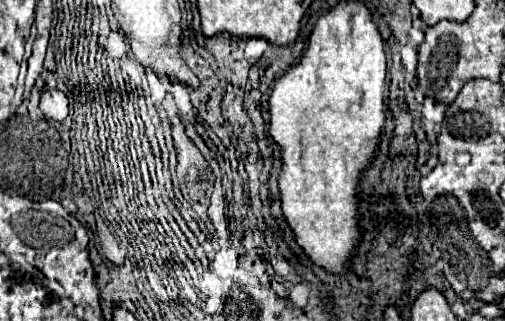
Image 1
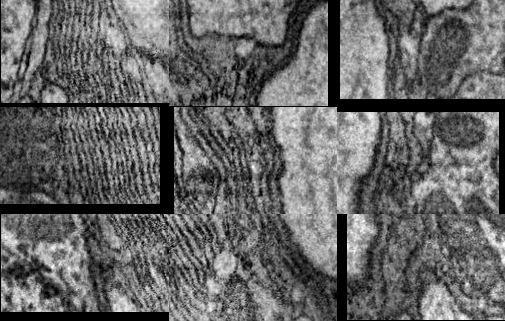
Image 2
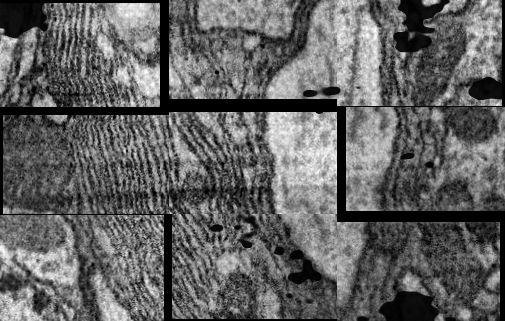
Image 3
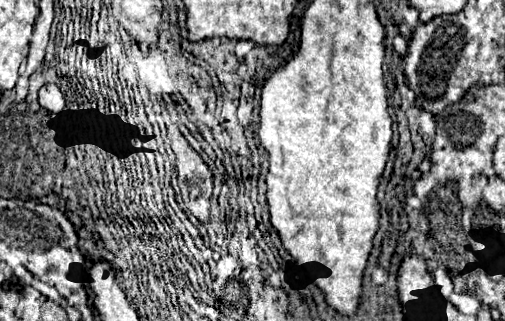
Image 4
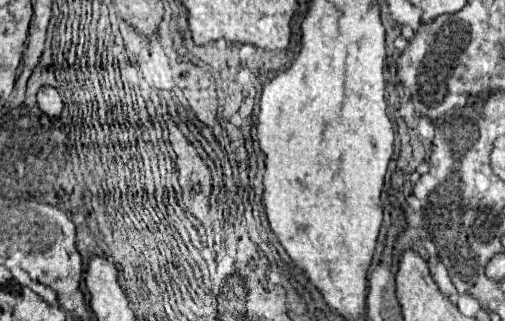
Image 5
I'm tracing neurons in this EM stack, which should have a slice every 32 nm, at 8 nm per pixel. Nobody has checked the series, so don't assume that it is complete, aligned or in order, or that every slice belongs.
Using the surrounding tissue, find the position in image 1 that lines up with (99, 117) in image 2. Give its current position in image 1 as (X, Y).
(108, 128)

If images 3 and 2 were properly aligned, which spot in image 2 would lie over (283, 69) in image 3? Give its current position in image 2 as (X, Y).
(274, 76)

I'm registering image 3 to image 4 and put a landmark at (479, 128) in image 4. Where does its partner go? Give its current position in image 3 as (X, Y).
(488, 127)

